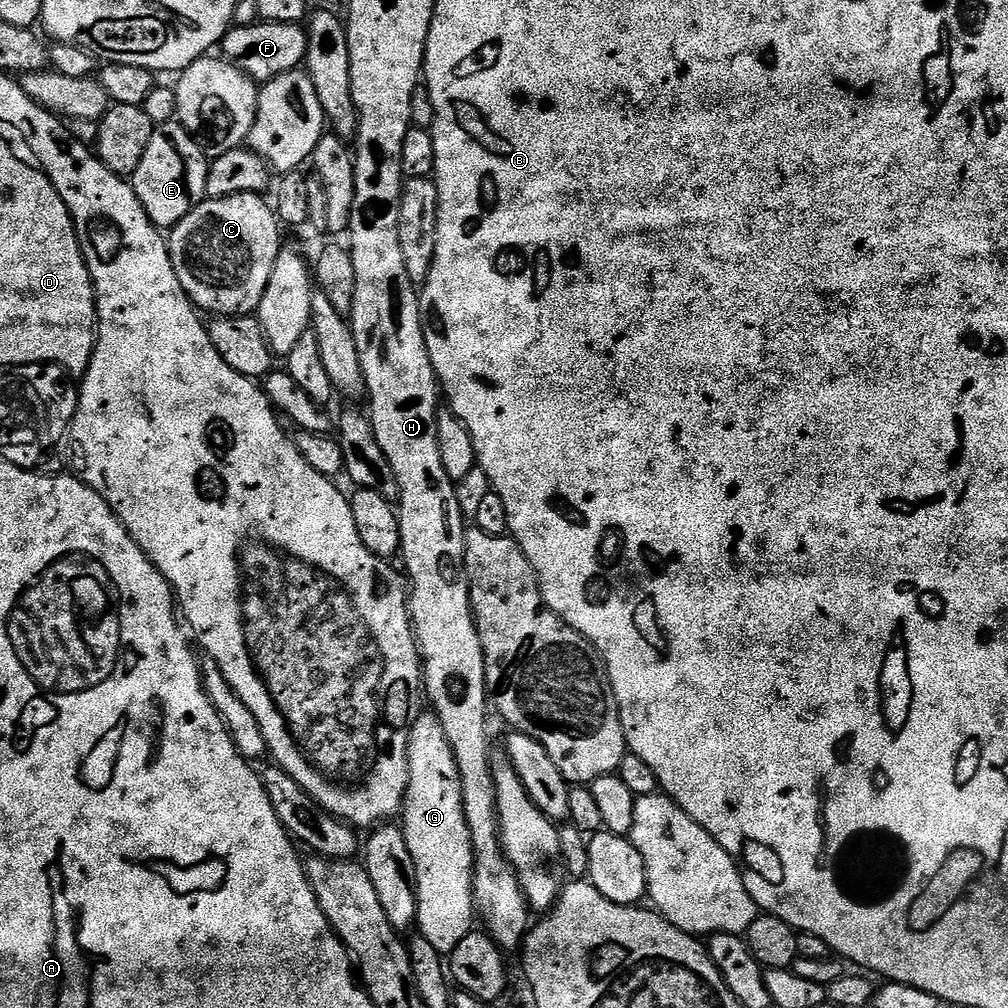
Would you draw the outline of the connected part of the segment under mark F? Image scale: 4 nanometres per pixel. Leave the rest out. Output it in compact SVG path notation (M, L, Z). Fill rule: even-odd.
M270 20L257 22L245 28L229 28L222 41L222 56L252 80L267 82L287 72L297 71L304 63L307 45L308 33L300 24L283 24Z

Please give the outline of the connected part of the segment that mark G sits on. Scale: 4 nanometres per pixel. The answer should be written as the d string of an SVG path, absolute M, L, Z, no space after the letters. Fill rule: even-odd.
M421 714L412 725L402 829L417 870L416 924L419 935L441 954L450 954L462 938L474 931L472 873L476 855L472 853L472 835L464 813L464 787L456 755L435 714Z

